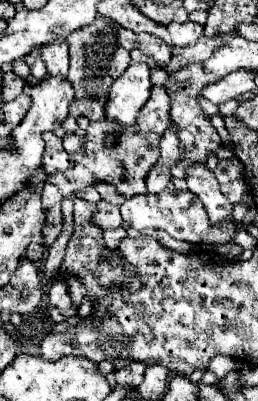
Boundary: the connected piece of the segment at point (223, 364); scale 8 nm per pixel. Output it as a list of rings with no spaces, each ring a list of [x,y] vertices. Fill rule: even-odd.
[[[214,356],[214,360],[208,366],[208,370],[212,370],[218,378],[226,378],[228,372],[238,370],[238,362],[232,356]]]

